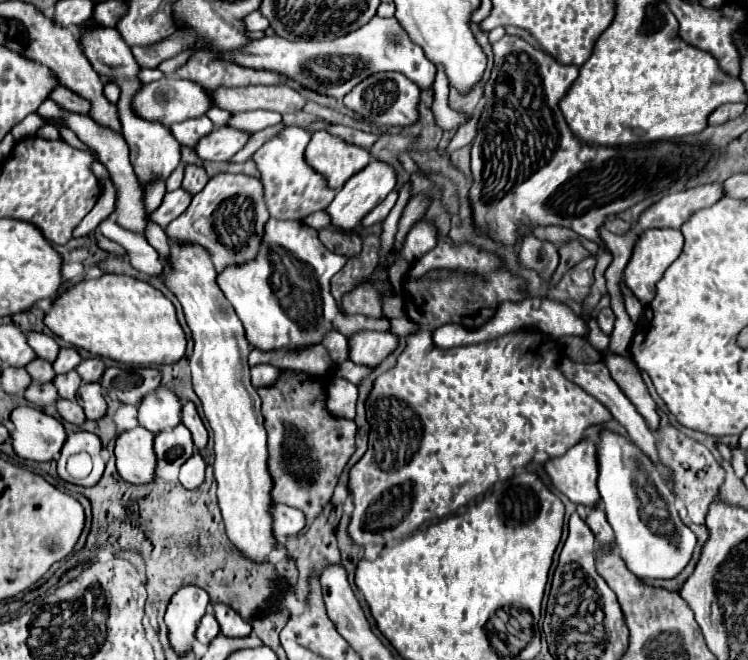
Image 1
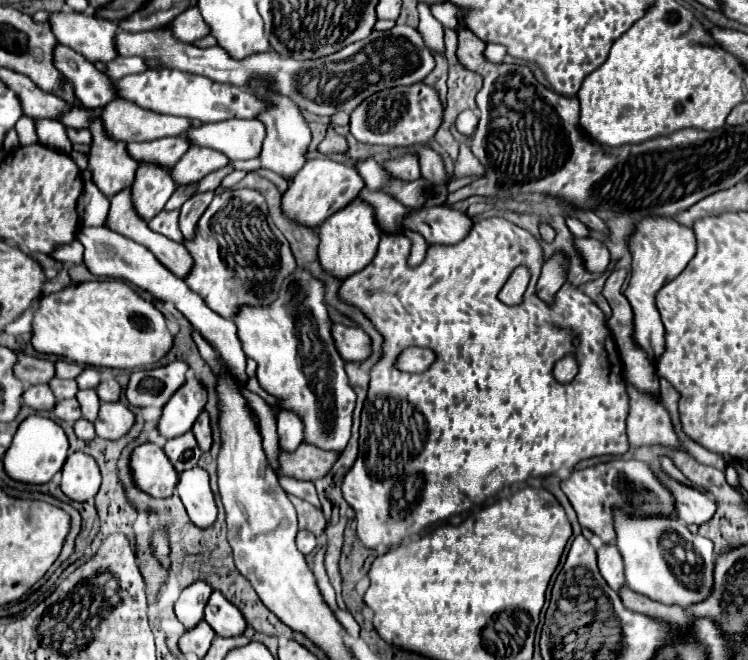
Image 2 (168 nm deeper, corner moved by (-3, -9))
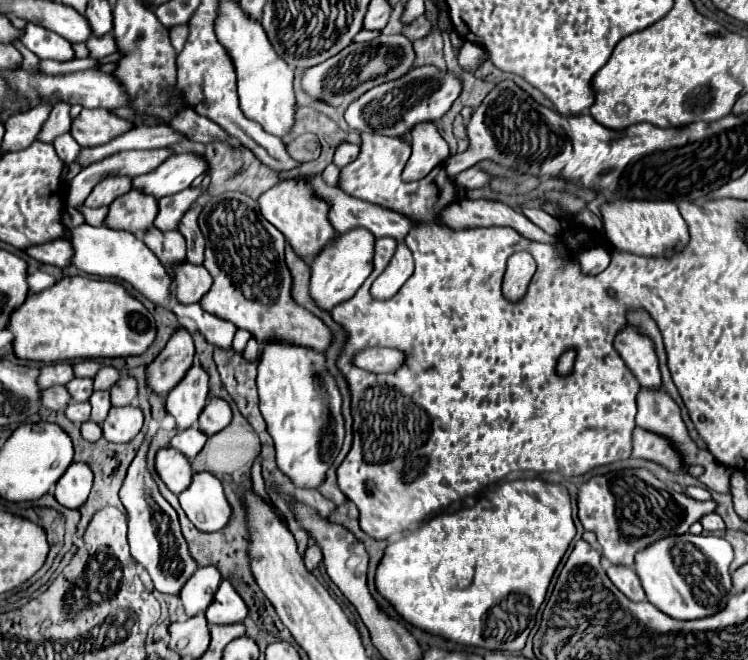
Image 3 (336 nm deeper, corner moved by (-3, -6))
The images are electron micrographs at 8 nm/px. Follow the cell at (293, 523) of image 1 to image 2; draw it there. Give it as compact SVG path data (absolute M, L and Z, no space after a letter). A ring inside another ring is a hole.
M300 530L298 536L296 536L296 544L298 544L298 550L306 556L316 548L316 538L308 530Z

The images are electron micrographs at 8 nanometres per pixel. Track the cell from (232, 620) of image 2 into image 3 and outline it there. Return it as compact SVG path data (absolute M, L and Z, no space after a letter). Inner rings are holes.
M222 581L214 601L210 603L206 611L206 619L216 625L232 625L232 623L242 623L248 615L248 609L240 595L234 591L234 587L228 581Z

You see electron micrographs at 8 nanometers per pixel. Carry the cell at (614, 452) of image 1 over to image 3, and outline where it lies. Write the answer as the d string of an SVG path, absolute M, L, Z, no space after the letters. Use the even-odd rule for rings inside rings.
M692 535L664 537L664 541L654 541L648 549L636 553L634 571L646 591L646 599L656 605L662 613L672 619L700 619L722 609L732 593L730 583L730 563L732 545L716 535Z

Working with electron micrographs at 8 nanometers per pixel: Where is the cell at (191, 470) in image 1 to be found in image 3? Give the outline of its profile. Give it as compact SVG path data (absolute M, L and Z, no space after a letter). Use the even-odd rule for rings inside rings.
M194 473L190 487L180 493L180 505L196 529L204 533L220 531L230 519L222 483L212 473Z

